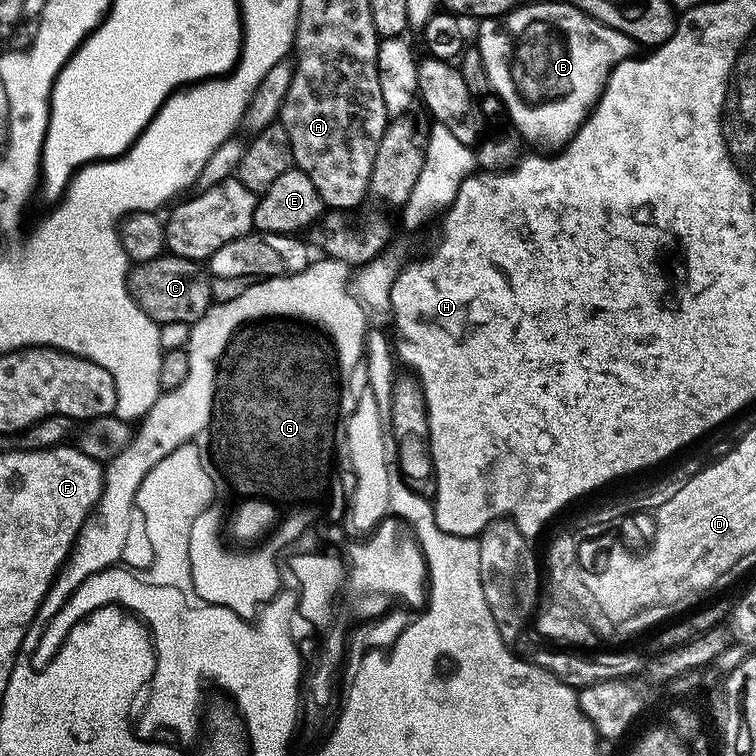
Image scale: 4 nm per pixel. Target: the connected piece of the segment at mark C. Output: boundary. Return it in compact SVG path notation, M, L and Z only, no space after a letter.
M171 254L136 264L128 273L128 293L136 305L159 325L166 322L195 324L214 303L210 294L211 285L209 273L197 261Z

